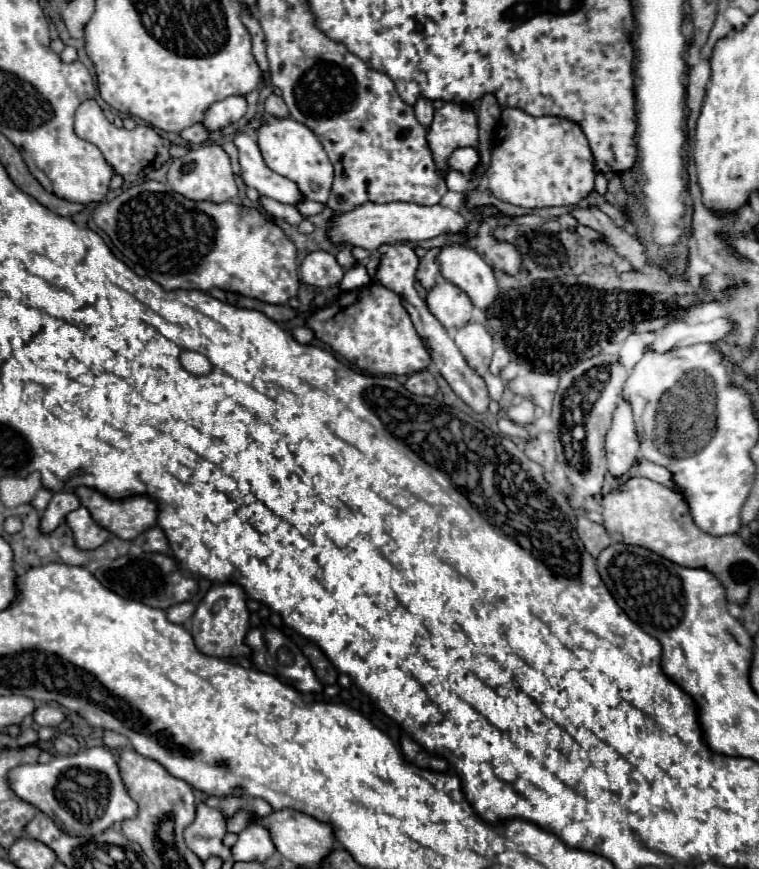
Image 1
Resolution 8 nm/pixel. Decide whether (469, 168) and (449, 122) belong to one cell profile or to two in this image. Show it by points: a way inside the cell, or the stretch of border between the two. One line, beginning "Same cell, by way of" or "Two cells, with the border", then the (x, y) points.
Two cells, with the border (450, 170), (449, 159), (457, 149), (470, 146), (477, 147)

